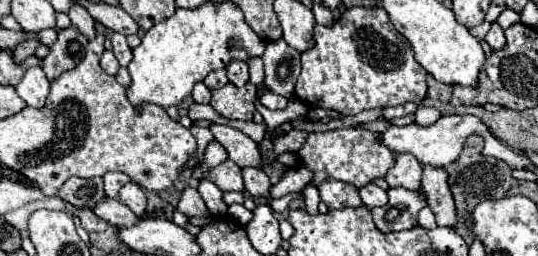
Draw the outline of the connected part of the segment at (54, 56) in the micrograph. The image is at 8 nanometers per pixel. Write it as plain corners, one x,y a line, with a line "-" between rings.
74,27
62,29
58,33
58,41
50,47
48,57
44,59
46,79
48,81
58,79
64,71
76,67
80,59
84,59
86,55
86,45
88,45
88,39
82,33
78,33
78,29

